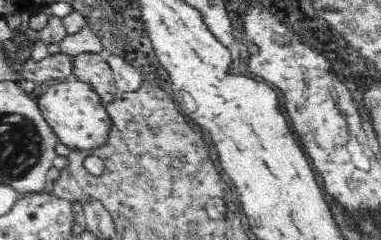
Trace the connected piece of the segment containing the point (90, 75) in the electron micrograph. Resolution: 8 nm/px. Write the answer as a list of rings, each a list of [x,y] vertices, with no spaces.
[[[79,54],[74,58],[72,70],[72,78],[90,84],[103,97],[105,106],[119,92],[111,67],[99,54]]]

